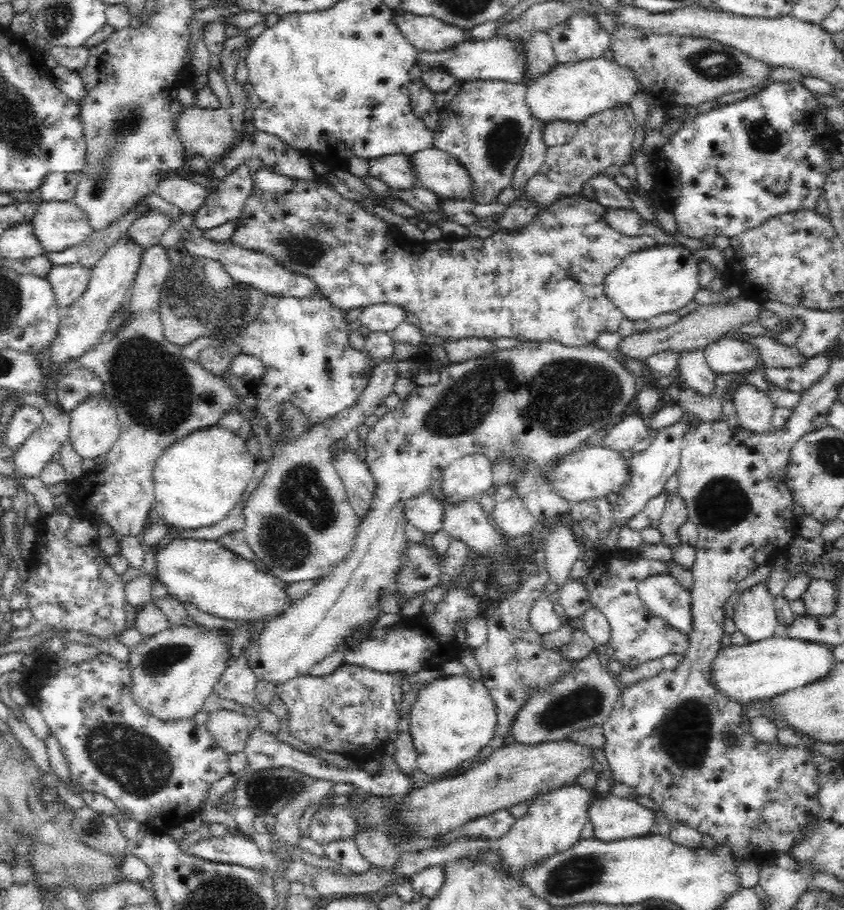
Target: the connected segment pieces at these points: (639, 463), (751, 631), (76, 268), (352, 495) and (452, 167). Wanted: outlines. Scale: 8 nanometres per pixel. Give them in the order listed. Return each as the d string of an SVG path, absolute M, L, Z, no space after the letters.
M694 421L689 423L677 422L668 427L664 427L657 431L657 434L652 440L650 446L646 450L633 455L631 462L632 481L627 485L627 488L620 494L621 502L619 506L613 507L615 526L626 525L629 520L636 514L642 512L645 506L651 505L654 501L662 498L665 491L664 486L669 478L677 474L680 466L680 452L682 452L682 437L688 426L693 425Z
M760 582L742 592L735 605L733 620L738 630L746 637L748 643L766 640L777 634L779 622L774 607L774 598L768 593L766 582Z
M81 263L53 266L46 278L54 289L58 308L65 311L87 289L91 278L91 269Z
M345 440L344 446L332 447L336 451L332 462L334 469L342 480L343 486L351 507L355 514L362 518L369 509L372 496L374 496L375 481L365 462L358 458L358 454L350 448Z
M428 148L410 156L416 165L420 186L443 199L468 200L474 195L474 179L458 158L450 153Z

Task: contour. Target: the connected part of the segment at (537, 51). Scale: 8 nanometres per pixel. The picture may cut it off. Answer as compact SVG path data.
M538 30L532 36L528 36L528 42L529 50L521 82L524 86L530 86L534 80L546 76L559 64L548 34Z

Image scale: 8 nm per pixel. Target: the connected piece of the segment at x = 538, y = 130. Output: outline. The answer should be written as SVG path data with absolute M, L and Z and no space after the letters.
M535 120L514 172L511 183L512 188L520 190L525 185L525 182L534 173L537 173L537 170L545 161L546 150L549 149L546 141L544 141L544 130L547 124L547 122L542 120Z

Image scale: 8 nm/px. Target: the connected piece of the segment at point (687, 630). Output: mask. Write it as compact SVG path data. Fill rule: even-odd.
M658 574L641 580L639 598L652 616L672 629L689 636L693 630L691 592L670 574Z

